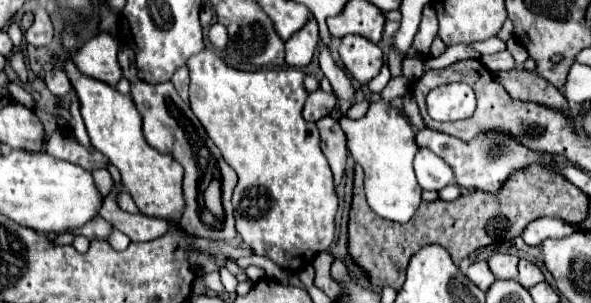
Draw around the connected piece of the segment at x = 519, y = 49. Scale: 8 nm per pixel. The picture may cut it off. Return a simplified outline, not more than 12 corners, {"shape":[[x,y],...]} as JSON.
{"shape":[[510,38],[508,52],[514,56],[516,64],[522,64],[530,58],[526,48]]}

